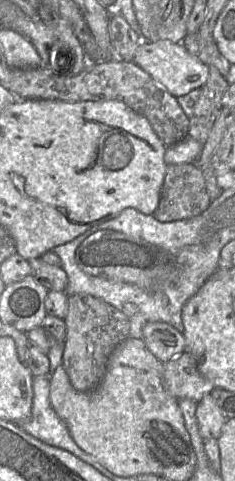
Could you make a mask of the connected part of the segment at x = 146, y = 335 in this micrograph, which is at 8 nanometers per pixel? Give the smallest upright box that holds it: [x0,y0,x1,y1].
[143,322,185,364]

